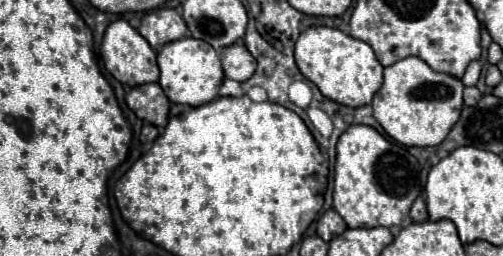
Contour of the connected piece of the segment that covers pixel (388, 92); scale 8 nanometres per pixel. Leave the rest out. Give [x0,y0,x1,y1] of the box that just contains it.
[371,57,463,147]

